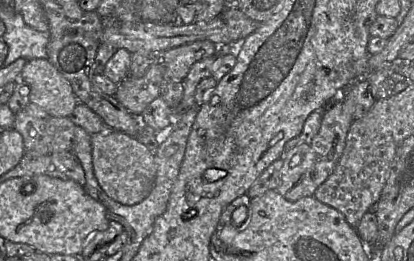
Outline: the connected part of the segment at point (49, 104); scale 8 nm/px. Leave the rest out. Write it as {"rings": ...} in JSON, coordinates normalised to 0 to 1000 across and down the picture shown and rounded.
{"rings":[[[111,222],[63,238],[48,310],[70,333],[70,383],[133,448],[171,448],[186,395],[167,310]]]}

